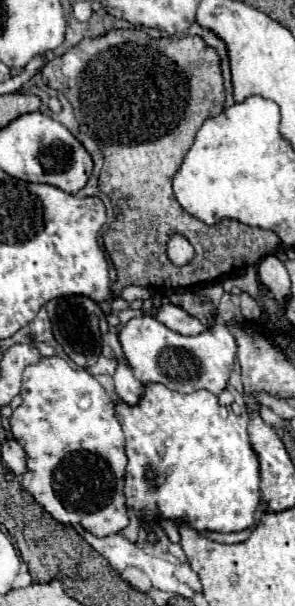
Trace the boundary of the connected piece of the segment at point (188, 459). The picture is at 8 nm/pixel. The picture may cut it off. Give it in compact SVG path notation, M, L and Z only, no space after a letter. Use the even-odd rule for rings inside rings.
M144 384L144 392L142 392L142 396L140 396L140 400L136 404L126 404L126 402L118 400L114 404L114 410L116 410L116 418L122 424L122 430L126 434L126 454L128 454L126 486L124 486L126 506L138 512L142 524L146 522L148 542L156 542L158 540L154 530L160 526L162 516L164 516L164 520L174 520L176 526L188 524L188 526L196 528L198 532L206 532L206 530L212 530L212 532L240 532L240 530L246 530L246 528L250 528L254 524L254 512L256 512L256 506L260 502L260 464L258 464L258 456L252 450L252 444L248 440L248 432L246 432L248 412L242 406L238 406L236 402L228 404L228 406L222 406L218 402L218 396L208 392L208 390L198 390L198 392L192 392L192 394L178 394L174 390L168 390L164 384ZM148 470L152 470L156 474L152 480L146 478Z

